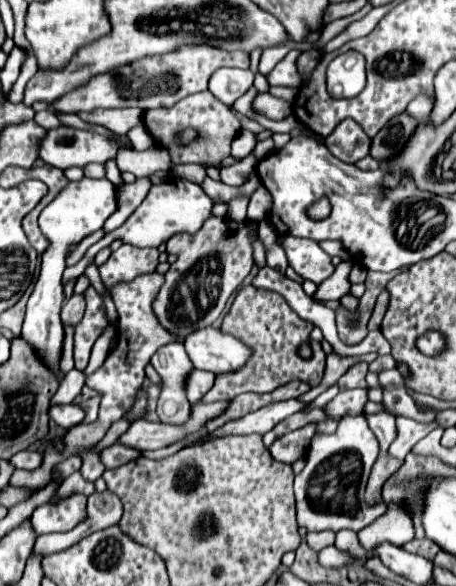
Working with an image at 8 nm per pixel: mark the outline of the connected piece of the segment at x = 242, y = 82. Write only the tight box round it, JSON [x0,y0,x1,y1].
[210,69,254,107]

